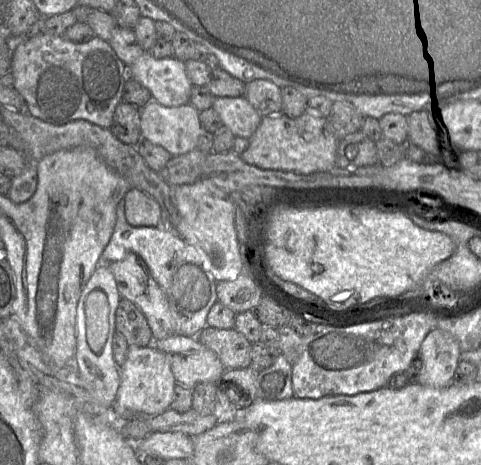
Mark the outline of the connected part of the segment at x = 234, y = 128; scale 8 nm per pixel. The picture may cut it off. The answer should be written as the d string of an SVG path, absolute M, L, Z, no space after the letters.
M217 97L212 108L235 137L249 139L260 124L262 116L244 97Z

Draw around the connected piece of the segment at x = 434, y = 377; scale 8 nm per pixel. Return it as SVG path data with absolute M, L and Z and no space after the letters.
M441 329L430 331L418 351L421 373L418 384L432 388L444 388L454 381L455 371L461 360L458 341Z

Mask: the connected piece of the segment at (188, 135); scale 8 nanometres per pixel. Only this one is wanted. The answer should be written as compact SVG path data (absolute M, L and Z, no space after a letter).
M150 100L140 109L141 138L165 148L172 157L197 148L199 112L190 102L166 107Z

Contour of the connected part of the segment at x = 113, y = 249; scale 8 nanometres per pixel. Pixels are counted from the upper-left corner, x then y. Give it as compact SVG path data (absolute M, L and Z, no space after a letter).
M119 202L116 207L116 221L113 233L102 252L100 264L109 265L114 261L123 259L129 253L135 253L143 259L150 274L165 295L171 313L172 333L175 335L197 337L207 326L207 315L209 310L218 301L216 293L217 281L213 274L205 268L203 260L197 250L186 243L173 229L131 226L125 217L124 202Z

